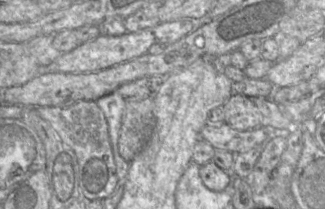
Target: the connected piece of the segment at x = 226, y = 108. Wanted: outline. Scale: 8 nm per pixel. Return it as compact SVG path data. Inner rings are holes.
M233 93L222 106L224 122L236 130L246 131L261 126L261 113L252 99Z

